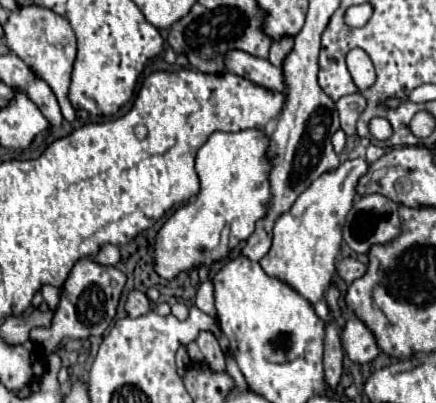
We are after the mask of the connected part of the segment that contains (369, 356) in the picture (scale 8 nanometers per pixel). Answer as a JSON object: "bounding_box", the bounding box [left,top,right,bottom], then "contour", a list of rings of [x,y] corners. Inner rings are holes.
{"bounding_box":[339,317,379,363],"contour":[[[351,317],[339,331],[343,351],[353,363],[369,363],[379,355],[377,341],[373,333],[357,319]]]}

